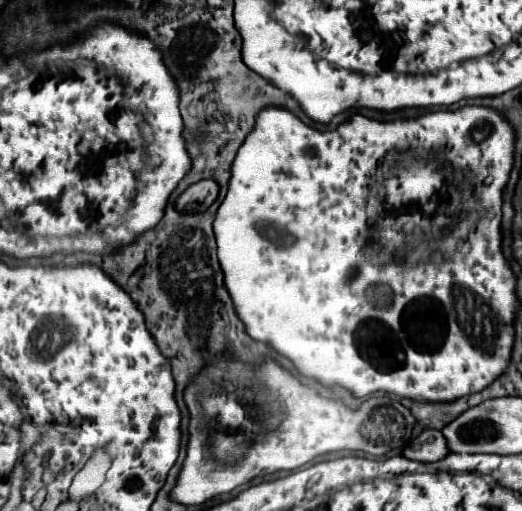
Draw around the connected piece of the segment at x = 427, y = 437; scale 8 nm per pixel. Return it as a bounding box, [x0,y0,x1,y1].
[403,431,449,463]

